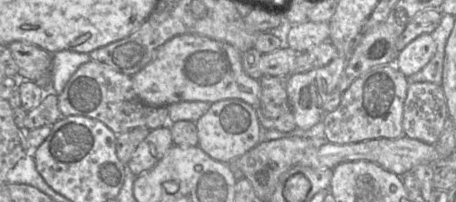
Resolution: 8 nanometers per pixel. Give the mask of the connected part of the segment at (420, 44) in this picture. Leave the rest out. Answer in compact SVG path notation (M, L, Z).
M422 34L398 53L395 67L407 78L428 64L436 52L431 34Z

